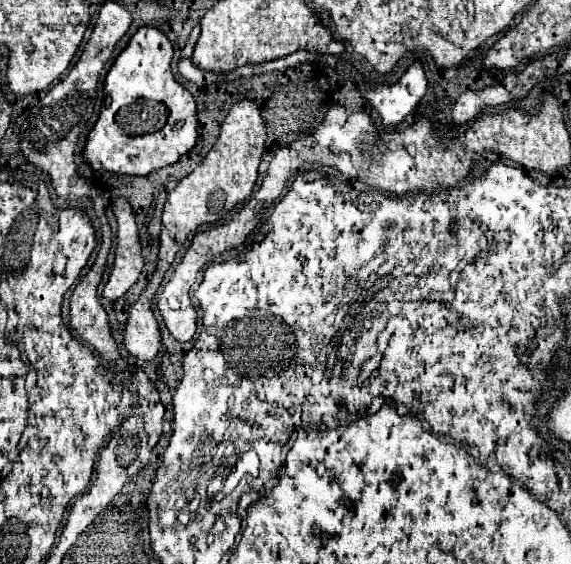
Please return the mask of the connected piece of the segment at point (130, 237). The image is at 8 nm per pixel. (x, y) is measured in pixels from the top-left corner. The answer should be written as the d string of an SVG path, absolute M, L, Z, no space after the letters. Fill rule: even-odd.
M117 198L113 202L113 212L119 222L119 232L117 232L115 266L111 268L109 282L103 288L103 296L109 300L117 300L125 296L127 290L137 282L145 264L141 254L139 228L131 204L125 198Z

